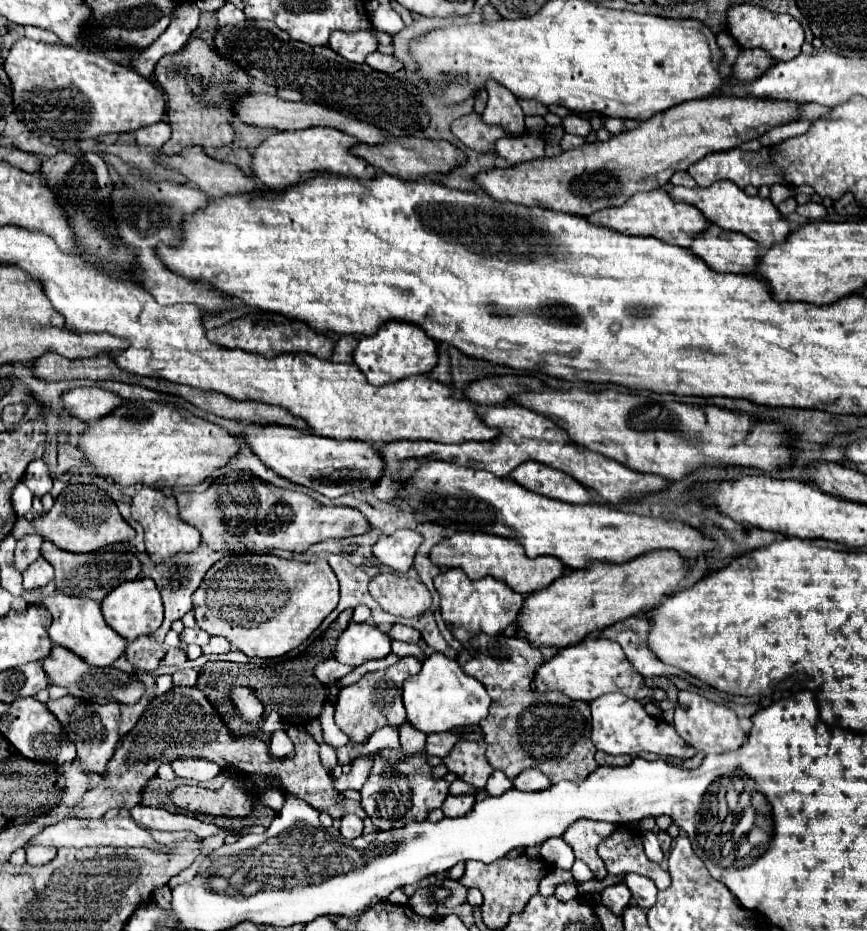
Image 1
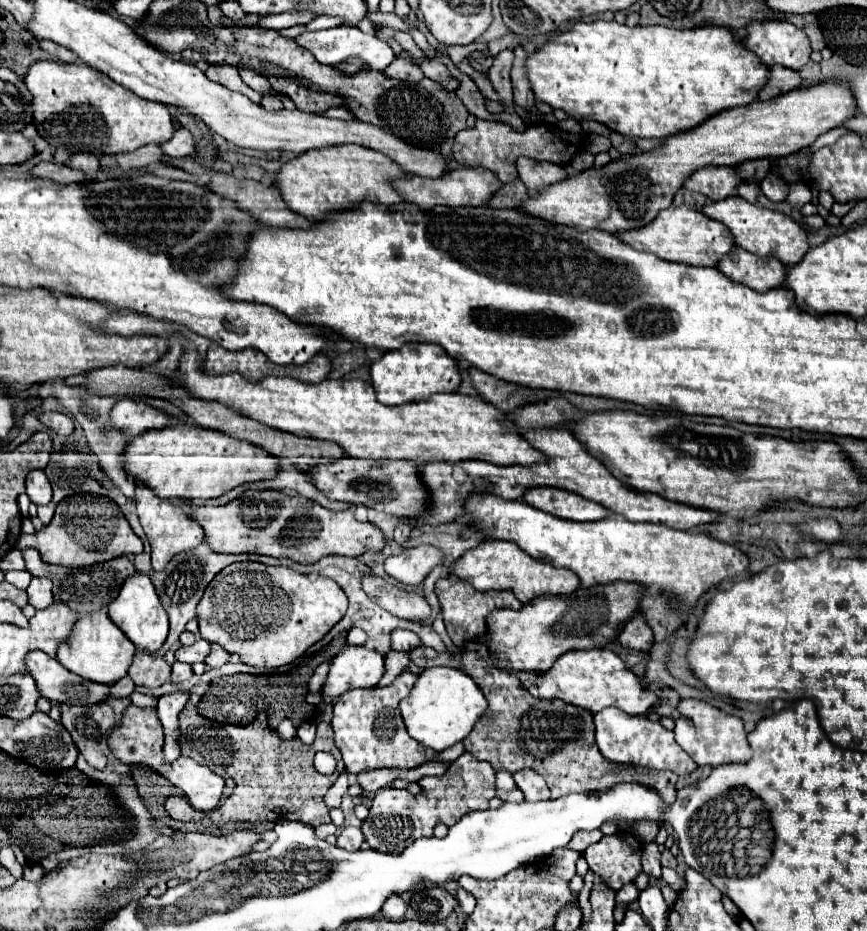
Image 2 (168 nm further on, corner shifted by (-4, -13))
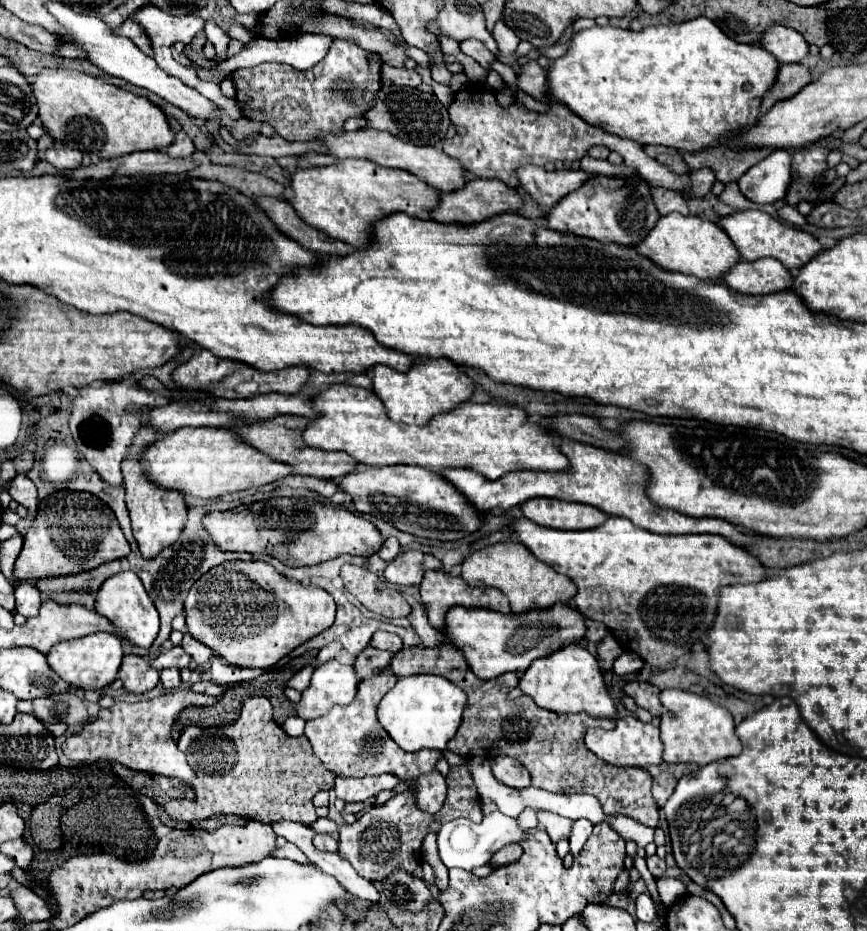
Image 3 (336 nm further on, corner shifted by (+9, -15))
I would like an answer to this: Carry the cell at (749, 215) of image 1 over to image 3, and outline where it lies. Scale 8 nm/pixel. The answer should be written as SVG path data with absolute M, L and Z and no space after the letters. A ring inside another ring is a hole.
M739 211L729 217L721 217L719 225L727 231L735 247L741 251L741 257L747 261L757 261L763 257L773 257L779 259L787 269L795 271L801 269L809 259L813 259L819 251L823 251L823 245L813 237L811 233L805 233L801 229L795 229L779 219L773 219L771 215L763 211Z

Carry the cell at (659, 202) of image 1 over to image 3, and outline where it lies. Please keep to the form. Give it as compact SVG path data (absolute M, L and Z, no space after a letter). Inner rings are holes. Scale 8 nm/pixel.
M671 213L657 221L645 243L635 247L643 257L651 259L663 269L687 273L697 279L721 279L733 265L741 261L741 255L721 225L705 221L697 215Z

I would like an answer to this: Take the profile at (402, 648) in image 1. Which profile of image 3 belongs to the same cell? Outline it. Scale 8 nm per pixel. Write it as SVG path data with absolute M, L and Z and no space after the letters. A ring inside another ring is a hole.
M367 647L355 659L355 673L359 675L359 679L369 679L373 675L379 675L383 669L389 667L391 657L393 657L393 653L389 653L389 651L379 651L375 647Z

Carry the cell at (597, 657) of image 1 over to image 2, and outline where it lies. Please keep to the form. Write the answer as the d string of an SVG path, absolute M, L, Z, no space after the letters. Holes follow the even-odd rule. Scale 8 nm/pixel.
M586 649L562 655L548 671L536 677L536 687L540 699L562 699L564 703L582 707L590 713L598 713L612 705L630 715L644 715L652 707L640 679L610 649Z

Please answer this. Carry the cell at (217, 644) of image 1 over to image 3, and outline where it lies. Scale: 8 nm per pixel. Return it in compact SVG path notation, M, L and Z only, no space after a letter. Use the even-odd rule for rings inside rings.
M185 633L183 641L181 641L181 647L191 655L191 659L197 663L197 665L205 665L211 661L213 657L213 651L209 647L205 647L201 641L193 639L189 633Z

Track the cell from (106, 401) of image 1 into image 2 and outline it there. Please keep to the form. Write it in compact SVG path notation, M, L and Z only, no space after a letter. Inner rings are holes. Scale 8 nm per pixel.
M120 399L114 403L114 409L110 409L110 423L128 437L136 437L148 429L166 427L168 415L150 405L132 399Z

